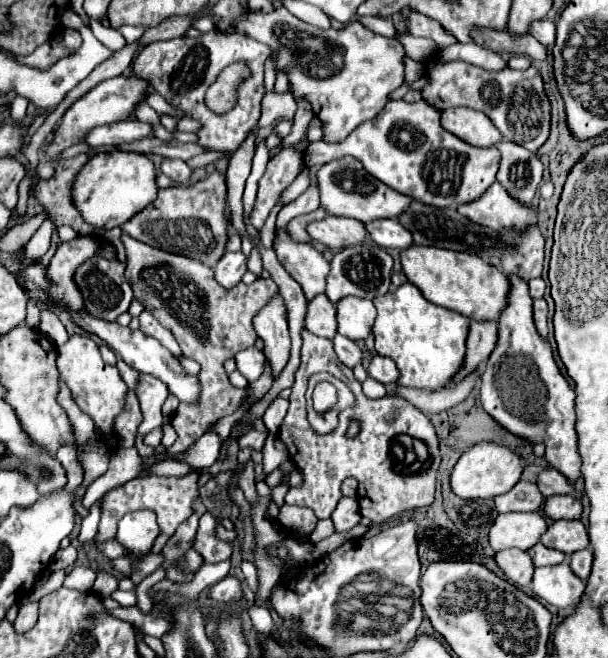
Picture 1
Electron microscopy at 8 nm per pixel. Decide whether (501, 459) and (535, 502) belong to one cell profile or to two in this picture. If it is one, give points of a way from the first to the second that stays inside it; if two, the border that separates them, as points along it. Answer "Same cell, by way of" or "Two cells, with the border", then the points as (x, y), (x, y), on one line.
Two cells, with the border (495, 498), (509, 492), (523, 478)

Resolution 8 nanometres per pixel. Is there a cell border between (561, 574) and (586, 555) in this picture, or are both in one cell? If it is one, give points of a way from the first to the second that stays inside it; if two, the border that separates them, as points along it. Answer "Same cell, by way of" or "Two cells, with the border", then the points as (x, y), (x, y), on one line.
Two cells, with the border (568, 558), (570, 561), (571, 570), (581, 580), (584, 580), (585, 582)

